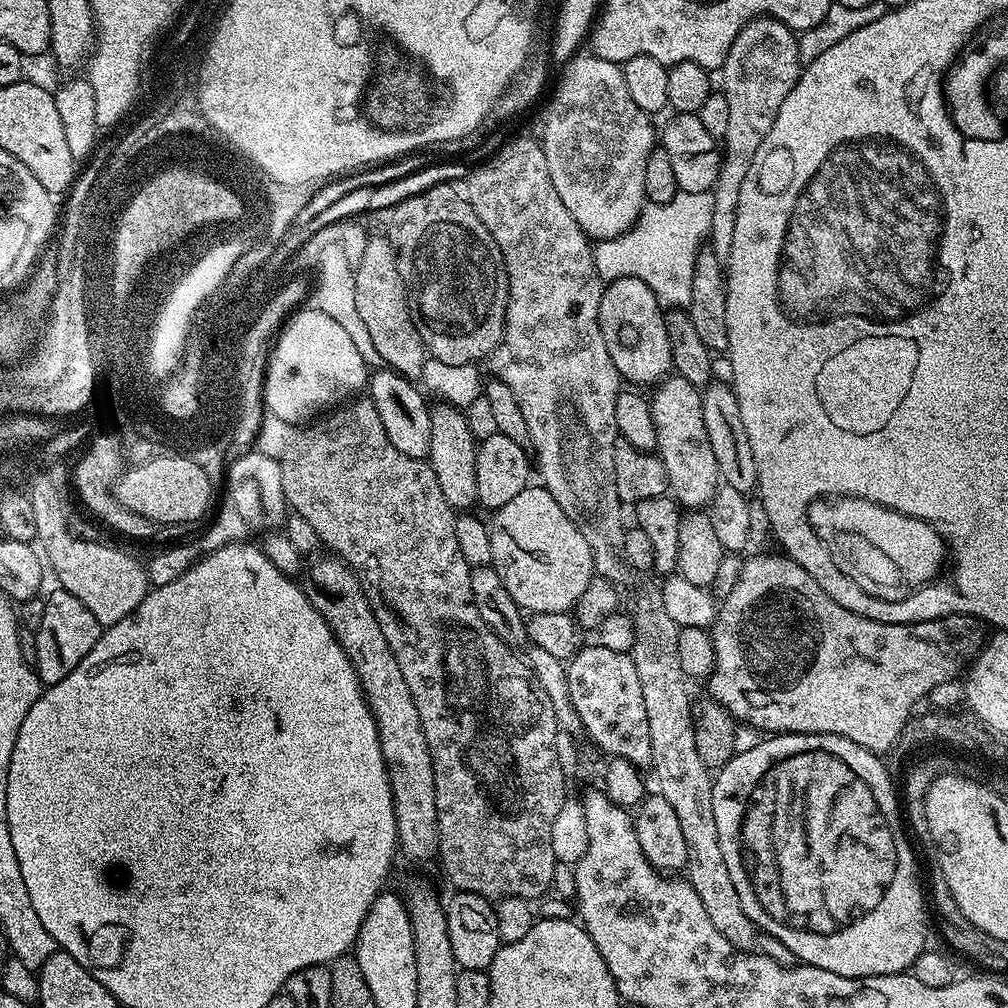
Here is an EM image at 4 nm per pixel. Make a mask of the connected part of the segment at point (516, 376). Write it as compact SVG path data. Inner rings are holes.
M520 136L517 140L510 140L510 138L505 139L495 153L476 165L478 165L477 168L474 169L473 172L471 169L466 176L466 185L468 184L466 199L474 210L474 214L478 214L478 218L482 218L482 226L486 226L490 238L494 238L494 242L498 242L498 250L502 254L504 265L506 266L506 274L508 275L508 305L506 306L506 318L504 319L504 339L501 340L499 346L492 351L490 357L490 365L492 364L491 375L497 380L506 382L506 386L510 386L510 391L513 392L514 398L518 398L518 406L522 406L522 414L526 417L526 430L528 431L531 451L534 453L534 464L535 467L536 464L540 467L540 476L544 479L541 480L543 487L548 489L548 492L554 498L554 502L558 502L558 506L562 506L562 510L566 510L566 518L570 518L570 522L574 522L574 526L578 526L582 538L586 538L586 543L590 545L590 554L594 558L594 566L596 567L595 575L599 577L601 581L607 582L617 589L625 588L625 590L628 591L629 598L632 599L632 601L626 605L626 611L628 615L632 617L632 625L636 631L634 634L634 646L632 647L630 655L634 662L634 670L638 670L638 682L642 686L642 699L644 705L646 705L646 722L650 722L650 750L652 751L650 771L656 775L656 784L660 787L657 788L658 794L662 798L666 798L666 802L670 802L670 806L678 818L678 823L682 826L682 838L686 838L686 850L688 851L686 879L690 886L694 886L694 894L698 894L702 906L706 909L707 916L710 917L710 922L714 922L717 930L726 937L726 942L730 942L734 947L741 950L755 949L758 929L756 925L750 922L750 918L746 918L746 910L742 910L742 902L738 898L738 890L734 890L734 882L730 878L730 870L726 870L726 858L722 858L722 846L718 846L718 826L714 822L714 802L712 801L712 782L714 776L706 766L706 762L702 762L702 758L698 758L698 746L694 742L694 726L692 725L692 706L694 700L693 697L688 697L690 677L682 668L681 659L678 656L680 628L674 622L674 618L670 618L670 613L666 611L659 587L657 587L655 583L652 585L651 582L648 581L649 577L645 575L645 573L635 572L630 566L630 562L626 562L626 554L622 550L626 521L620 517L622 501L618 498L618 486L614 486L614 454L616 453L616 441L618 439L616 423L614 422L614 402L618 398L618 394L622 391L622 381L618 370L614 366L614 362L610 362L610 350L606 350L606 342L600 333L598 306L600 305L602 281L596 269L594 258L592 257L594 251L593 245L590 243L589 237L585 236L583 230L578 226L578 222L574 222L570 210L566 210L562 198L558 198L558 190L554 190L554 182L550 182L550 166L546 166L544 146L539 139L531 140L528 136Z

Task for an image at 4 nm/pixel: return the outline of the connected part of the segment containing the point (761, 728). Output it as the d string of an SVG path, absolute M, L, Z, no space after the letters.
M777 554L777 556L752 555L756 556L747 557L743 561L741 574L734 583L730 594L719 605L716 620L712 623L710 635L716 661L711 675L707 677L706 684L708 684L707 695L719 702L731 714L733 720L741 724L748 724L761 734L783 734L785 732L834 734L842 738L850 738L850 742L858 742L858 746L871 752L885 754L884 752L890 751L892 747L897 747L899 738L913 715L912 707L919 700L923 701L928 692L934 690L934 686L942 686L942 682L957 679L965 671L966 666L971 665L972 661L976 659L986 643L986 632L983 632L985 629L982 627L981 621L974 616L943 616L937 620L918 622L917 624L874 622L870 618L862 618L852 611L838 606L838 602L834 602L834 598L829 598L823 592L822 586L818 586L818 582L814 582L814 578L810 578L810 574L806 574L806 570L802 570L802 566L798 566L798 562L794 562L788 556L783 554Z

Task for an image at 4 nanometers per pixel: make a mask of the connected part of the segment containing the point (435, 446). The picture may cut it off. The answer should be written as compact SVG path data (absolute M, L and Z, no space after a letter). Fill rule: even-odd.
M439 406L431 409L430 418L430 454L428 463L438 478L438 487L446 494L446 502L454 510L468 510L478 501L478 474L476 473L476 450L478 441L470 430L468 417L461 409L451 406Z

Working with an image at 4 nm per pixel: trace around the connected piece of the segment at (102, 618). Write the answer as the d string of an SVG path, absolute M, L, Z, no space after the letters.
M64 528L54 531L49 537L51 551L46 556L46 564L56 575L55 583L64 588L102 626L107 626L126 618L150 591L148 573L143 563L139 564L128 552L123 552L120 548L111 548L106 542L83 540L65 532Z

